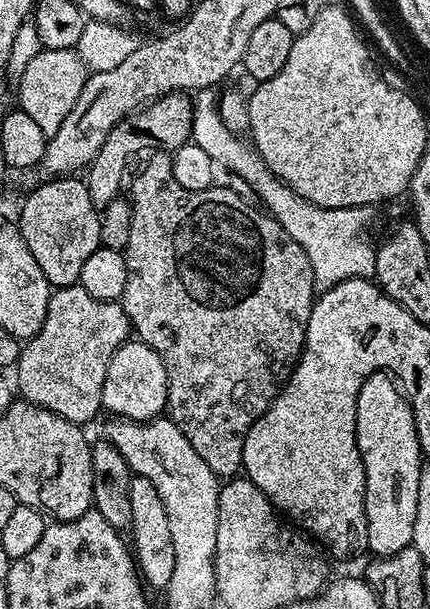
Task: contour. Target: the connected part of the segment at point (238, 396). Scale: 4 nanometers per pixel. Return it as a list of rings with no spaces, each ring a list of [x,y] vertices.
[[[153,150],[148,153],[145,165],[137,172],[137,177],[130,186],[128,195],[131,197],[131,238],[127,238],[125,247],[125,261],[127,262],[127,286],[123,286],[123,294],[120,298],[120,306],[127,314],[132,331],[136,339],[142,344],[151,346],[155,354],[163,362],[167,370],[167,382],[169,383],[168,415],[183,430],[183,438],[191,442],[191,447],[207,466],[219,478],[233,478],[242,471],[241,451],[243,442],[249,433],[249,427],[273,405],[273,399],[281,393],[281,387],[287,383],[297,365],[301,352],[305,349],[305,335],[307,334],[307,322],[311,318],[311,310],[315,303],[315,287],[313,282],[311,262],[307,260],[303,246],[292,240],[283,226],[273,216],[262,214],[256,220],[253,212],[241,201],[237,192],[229,188],[214,186],[207,190],[183,190],[179,182],[175,182],[171,170],[172,155],[165,150]]]

